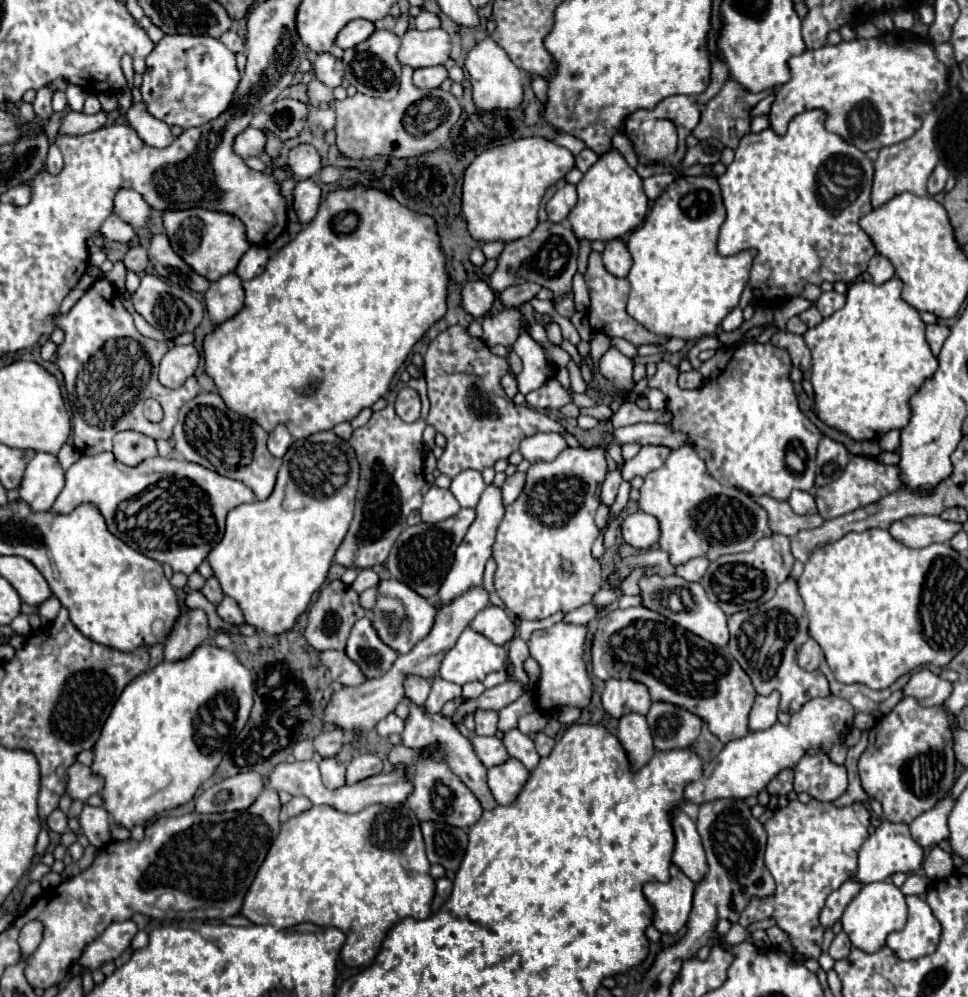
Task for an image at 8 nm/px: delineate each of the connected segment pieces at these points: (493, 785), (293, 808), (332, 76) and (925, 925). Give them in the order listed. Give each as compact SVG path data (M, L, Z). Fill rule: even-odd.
M508 759L502 765L488 769L488 787L498 805L510 805L520 793L524 781L528 779L528 769L516 759Z
M292 797L290 803L282 805L282 815L280 815L280 819L286 821L286 819L290 819L290 817L294 817L294 815L300 815L302 811L308 811L310 807L312 807L312 803L310 803L306 797Z
M320 53L314 61L314 75L328 87L338 87L342 83L342 61L332 57L330 53Z
M918 895L906 897L908 921L904 929L888 935L886 945L900 959L918 959L934 953L940 939L940 923L928 903Z

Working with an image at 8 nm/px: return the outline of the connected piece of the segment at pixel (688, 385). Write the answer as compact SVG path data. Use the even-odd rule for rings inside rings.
M696 369L686 371L686 373L680 373L680 377L678 377L678 385L682 389L698 389L702 385L702 381L704 381L704 377Z

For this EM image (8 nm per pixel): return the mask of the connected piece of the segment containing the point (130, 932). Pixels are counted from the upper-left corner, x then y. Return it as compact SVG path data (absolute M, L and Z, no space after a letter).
M116 921L112 923L92 945L88 945L80 957L80 963L86 971L98 969L106 961L114 961L120 957L128 947L134 935L138 933L138 927L134 921Z

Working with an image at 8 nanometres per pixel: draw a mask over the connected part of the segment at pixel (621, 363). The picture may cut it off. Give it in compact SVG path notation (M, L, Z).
M610 347L598 363L600 373L614 383L614 387L626 389L630 391L632 385L632 359L628 359L626 355L622 355L616 347Z

